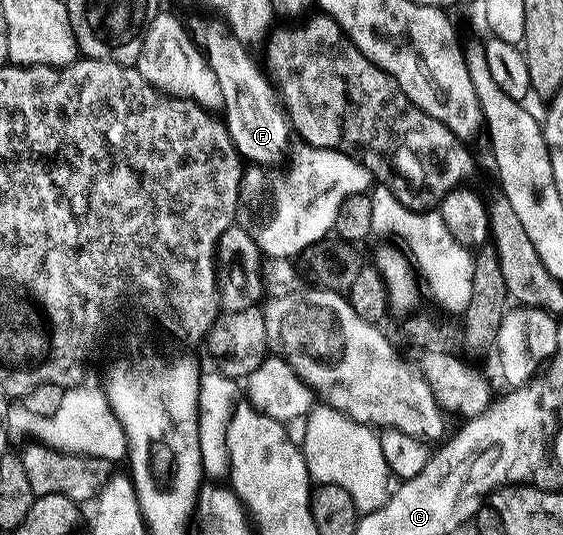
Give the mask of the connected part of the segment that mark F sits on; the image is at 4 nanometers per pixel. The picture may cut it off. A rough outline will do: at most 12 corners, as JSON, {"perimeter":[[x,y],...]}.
{"perimeter":[[223,20],[190,21],[222,83],[245,162],[286,157],[290,126],[265,70]]}

